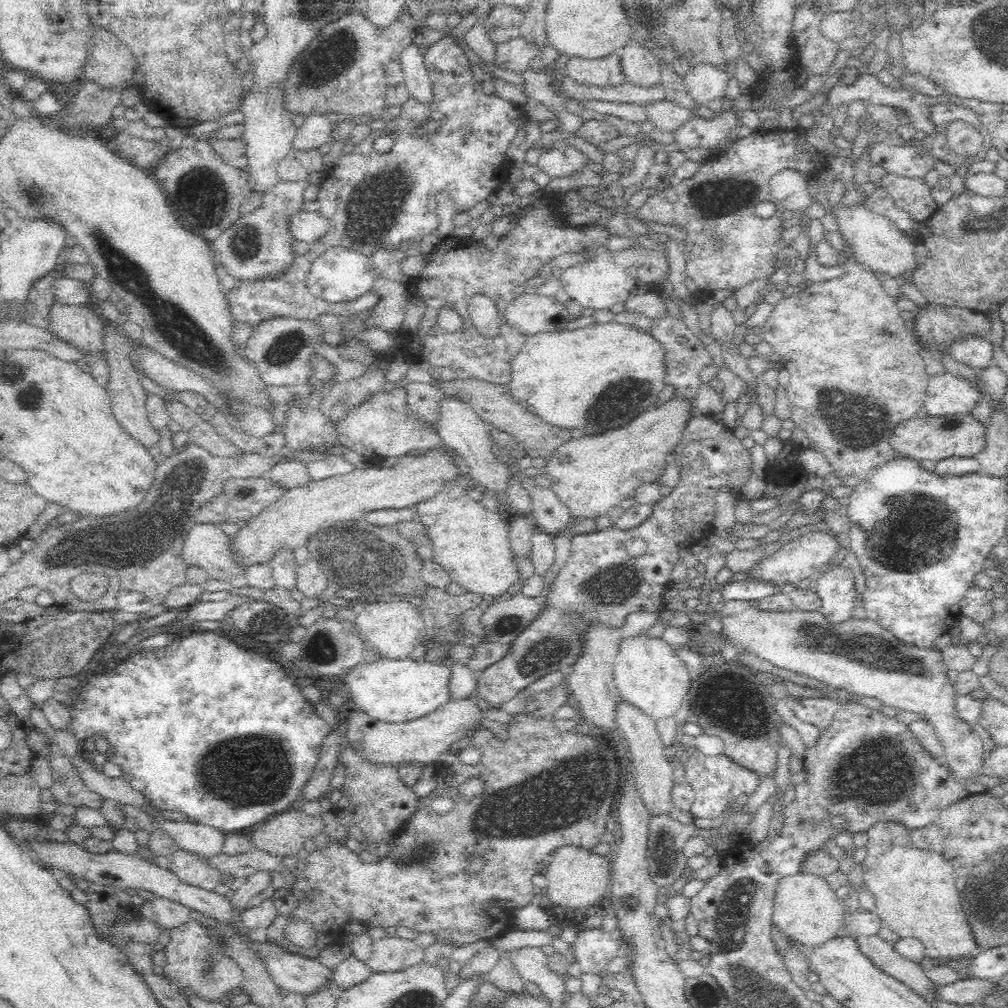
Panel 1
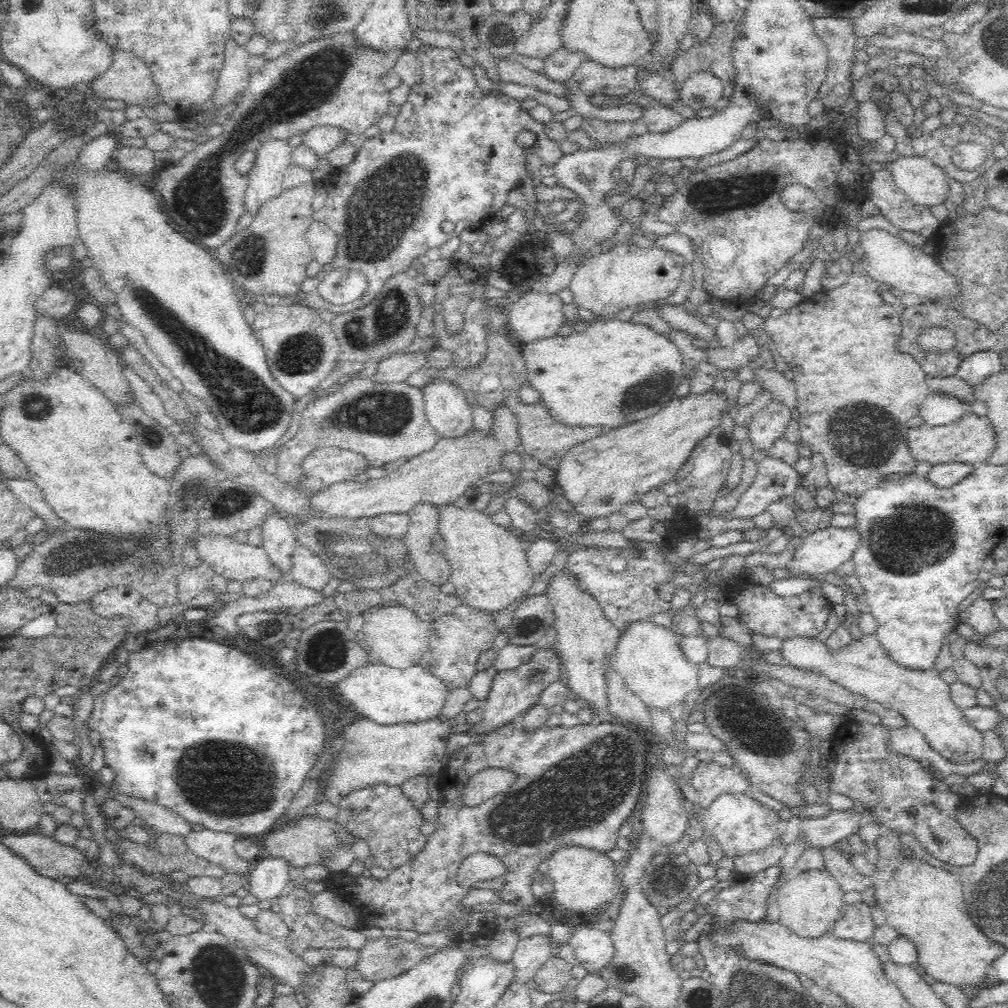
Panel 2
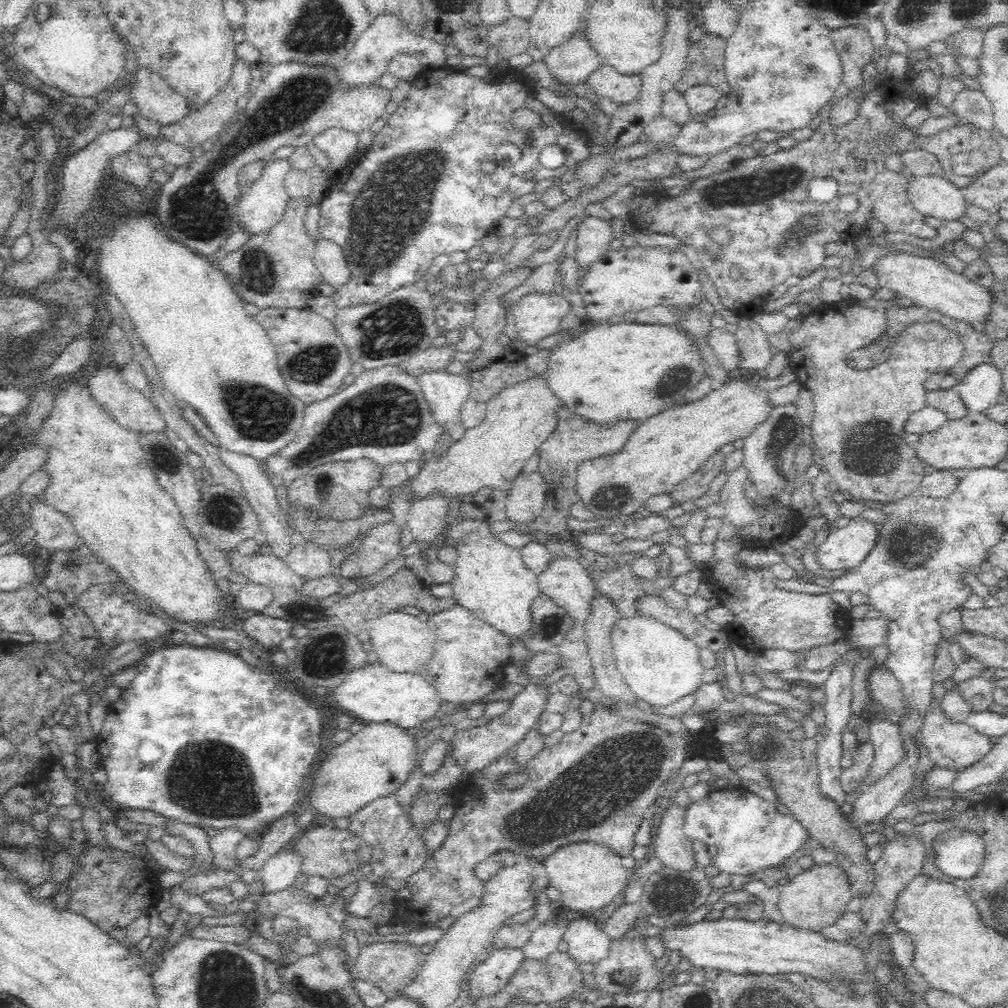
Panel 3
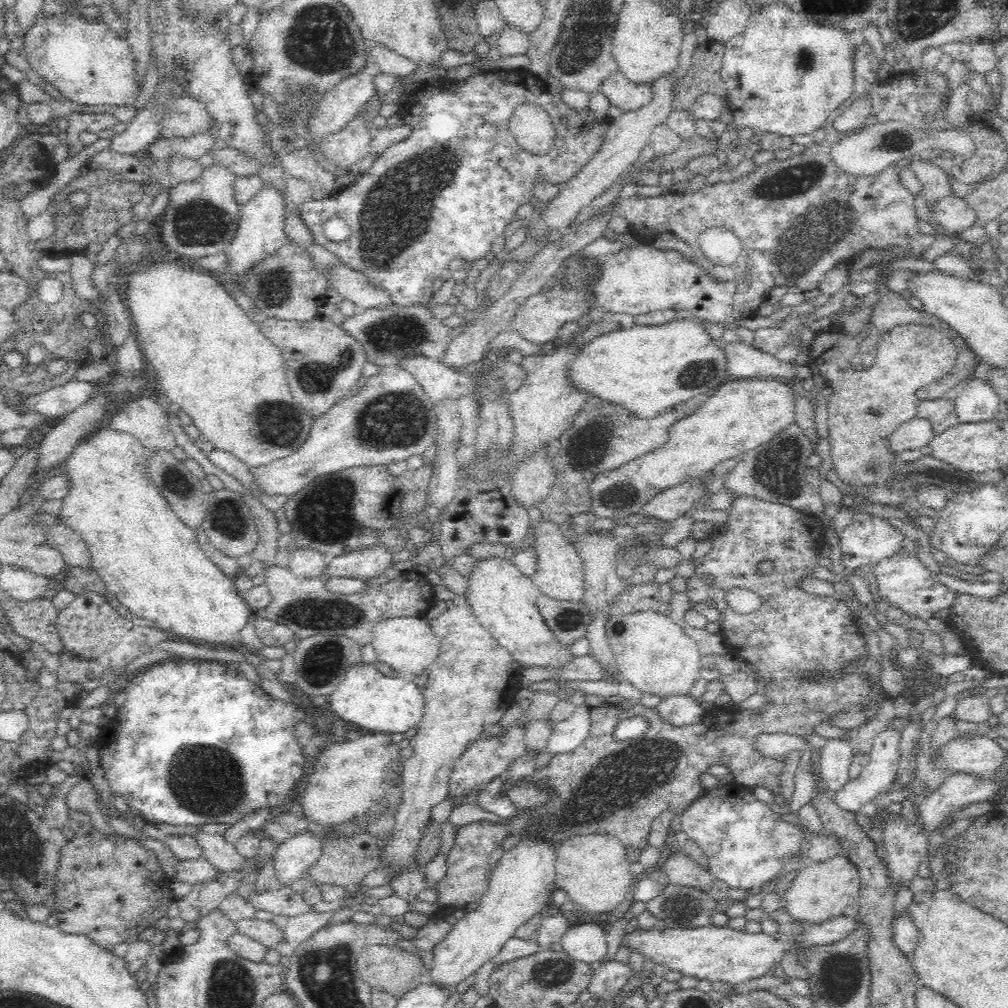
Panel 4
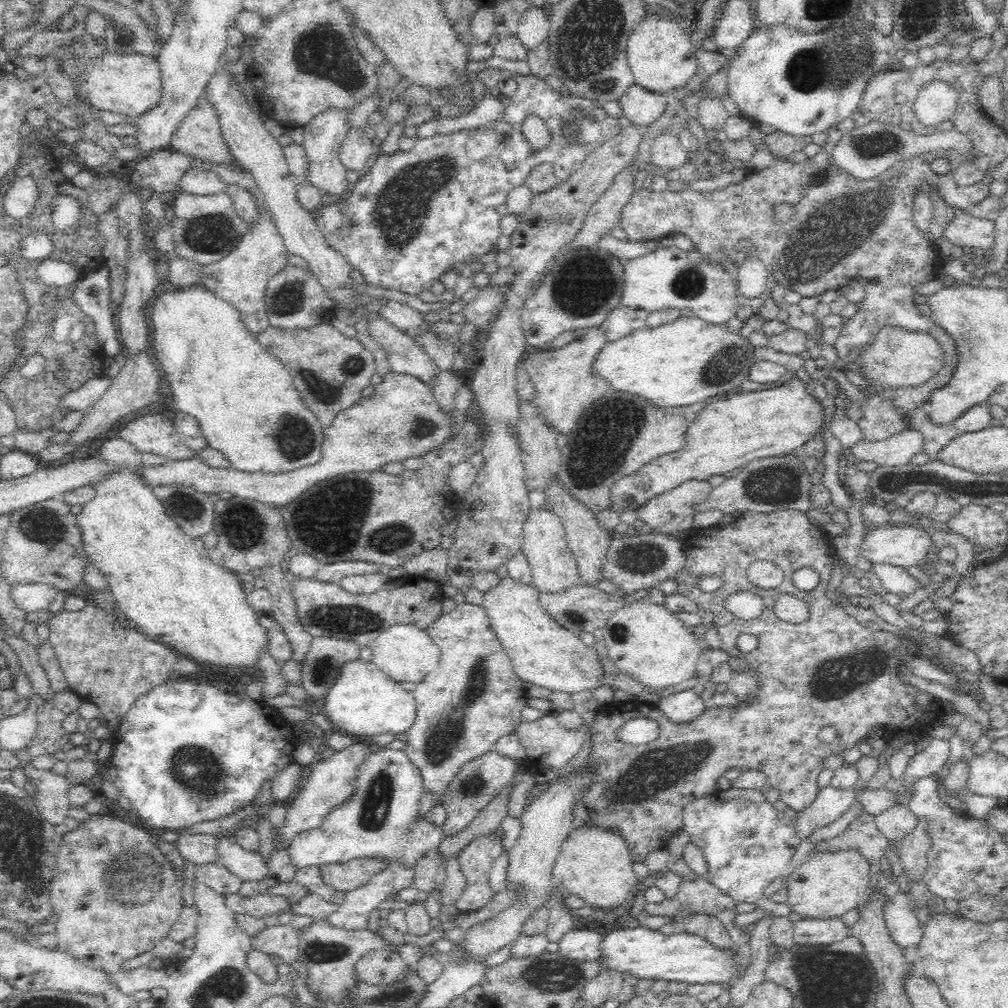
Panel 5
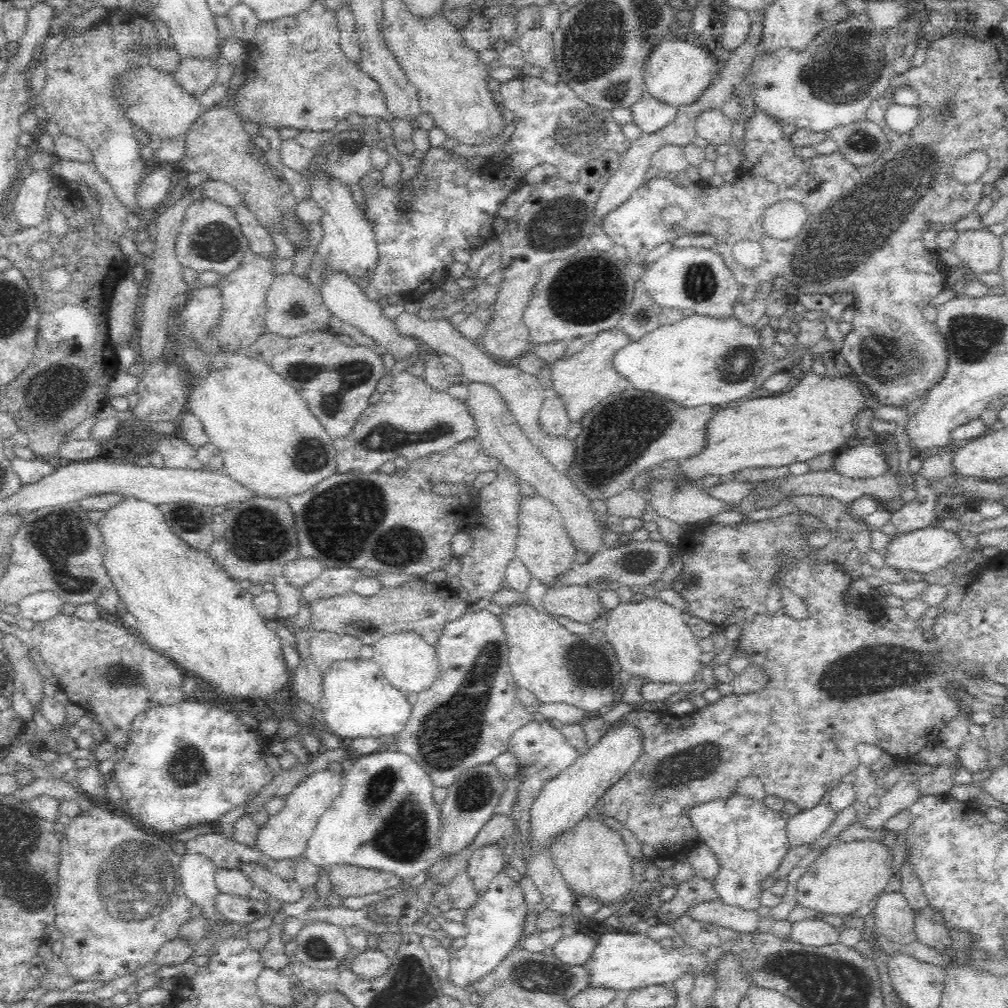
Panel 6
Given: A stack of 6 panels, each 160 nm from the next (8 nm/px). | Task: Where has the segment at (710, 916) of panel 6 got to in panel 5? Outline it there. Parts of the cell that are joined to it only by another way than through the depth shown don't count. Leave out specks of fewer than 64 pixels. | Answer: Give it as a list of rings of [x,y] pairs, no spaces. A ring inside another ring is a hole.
[[[680,875],[680,887],[674,898],[681,904],[686,913],[710,913],[712,915],[730,910],[736,913],[736,902],[710,881],[702,880],[701,876],[686,877]]]

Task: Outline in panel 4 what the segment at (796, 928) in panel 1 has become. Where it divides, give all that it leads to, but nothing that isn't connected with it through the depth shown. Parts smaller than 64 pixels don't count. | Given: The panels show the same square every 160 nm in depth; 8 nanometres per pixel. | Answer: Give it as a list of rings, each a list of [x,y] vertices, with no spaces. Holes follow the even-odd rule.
[[[842,854],[822,862],[805,862],[789,887],[781,894],[781,910],[788,912],[792,920],[806,924],[818,924],[844,915],[850,905],[857,905],[860,879],[856,867]]]

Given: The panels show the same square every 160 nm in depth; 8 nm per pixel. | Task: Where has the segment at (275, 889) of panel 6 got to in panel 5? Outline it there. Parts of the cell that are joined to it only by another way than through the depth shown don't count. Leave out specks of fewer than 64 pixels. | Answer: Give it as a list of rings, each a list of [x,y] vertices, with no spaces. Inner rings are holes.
[[[233,833],[220,836],[217,839],[217,860],[234,876],[242,881],[260,882],[266,880],[274,882],[269,874],[267,863],[259,853],[244,850]]]

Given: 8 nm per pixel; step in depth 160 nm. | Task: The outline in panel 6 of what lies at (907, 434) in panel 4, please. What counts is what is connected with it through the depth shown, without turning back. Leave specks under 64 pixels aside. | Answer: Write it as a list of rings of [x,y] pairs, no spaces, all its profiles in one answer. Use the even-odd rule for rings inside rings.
[[[879,443],[852,444],[833,462],[834,469],[847,478],[874,478],[890,470],[888,454]]]

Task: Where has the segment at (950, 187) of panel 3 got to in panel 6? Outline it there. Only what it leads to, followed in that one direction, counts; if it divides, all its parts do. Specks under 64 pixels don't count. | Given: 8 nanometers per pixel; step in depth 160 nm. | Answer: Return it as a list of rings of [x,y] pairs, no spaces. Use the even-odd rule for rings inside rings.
[[[984,226],[958,231],[952,253],[976,276],[998,273],[1002,257],[1001,236]]]

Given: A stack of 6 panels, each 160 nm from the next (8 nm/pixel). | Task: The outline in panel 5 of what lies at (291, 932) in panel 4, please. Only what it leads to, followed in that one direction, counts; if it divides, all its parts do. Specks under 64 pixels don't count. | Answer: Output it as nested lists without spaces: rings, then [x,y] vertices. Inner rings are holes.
[[[458,599],[456,608],[451,612],[442,612],[434,622],[431,622],[431,625],[428,626],[426,631],[427,635],[434,640],[434,643],[440,646],[442,656],[440,656],[440,660],[438,660],[436,670],[432,670],[432,672],[430,672],[422,682],[418,682],[416,688],[414,688],[413,698],[415,699],[417,708],[416,718],[414,725],[406,732],[408,733],[406,734],[408,741],[403,750],[407,754],[407,757],[412,761],[412,764],[420,771],[423,782],[423,791],[428,792],[428,794],[434,796],[434,798],[441,798],[461,766],[464,766],[469,760],[478,758],[480,755],[486,754],[486,752],[492,750],[493,744],[496,743],[498,738],[502,738],[504,734],[512,734],[517,730],[517,727],[522,723],[521,711],[525,706],[526,696],[524,696],[525,685],[520,681],[520,678],[516,676],[515,671],[512,669],[512,663],[510,663],[508,654],[504,651],[504,647],[500,644],[496,635],[490,630],[488,617],[481,605],[466,603]],[[390,859],[387,862],[386,868],[378,874],[371,876],[367,880],[367,883],[354,890],[345,892],[344,900],[338,904],[336,910],[333,910],[325,918],[325,921],[332,926],[348,930],[366,929],[370,912],[376,909],[378,904],[386,900],[390,894],[404,888],[409,888],[413,884],[414,875],[414,869],[412,867],[408,867],[400,859]]]

